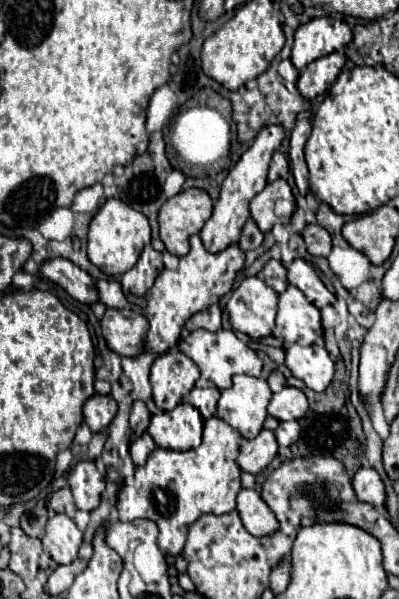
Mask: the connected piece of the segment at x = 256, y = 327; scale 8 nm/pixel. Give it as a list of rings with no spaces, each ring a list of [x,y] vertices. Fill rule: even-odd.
[[[247,277],[233,291],[227,311],[233,329],[261,339],[271,335],[277,313],[277,293],[259,277]]]

